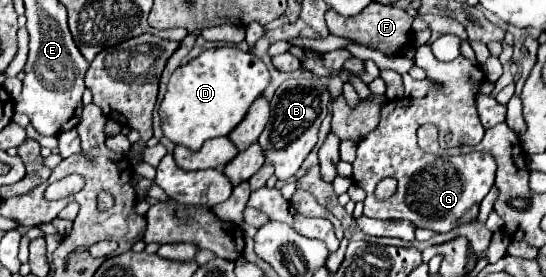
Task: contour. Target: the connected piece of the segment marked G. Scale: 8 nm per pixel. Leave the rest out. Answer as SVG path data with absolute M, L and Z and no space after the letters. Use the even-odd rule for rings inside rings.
M427 44L417 48L415 64L425 70L426 78L441 82L443 88L429 92L425 98L403 97L396 99L395 102L389 100L383 106L379 126L357 144L357 158L353 162L353 180L359 188L367 192L365 216L381 220L405 218L413 222L417 228L447 232L457 224L465 224L459 220L469 222L477 218L479 204L493 186L497 164L489 154L483 152L451 156L447 160L437 158L433 154L423 154L423 150L419 150L417 146L415 132L421 124L431 122L439 130L439 143L442 148L479 144L485 134L485 128L479 120L473 94L479 92L479 84L485 80L485 74L479 66L473 66L463 56L450 62L435 60ZM448 132L452 135L451 147L447 147L445 140ZM387 176L393 176L399 182L399 186L391 200L379 202L373 196L373 190L377 182Z

